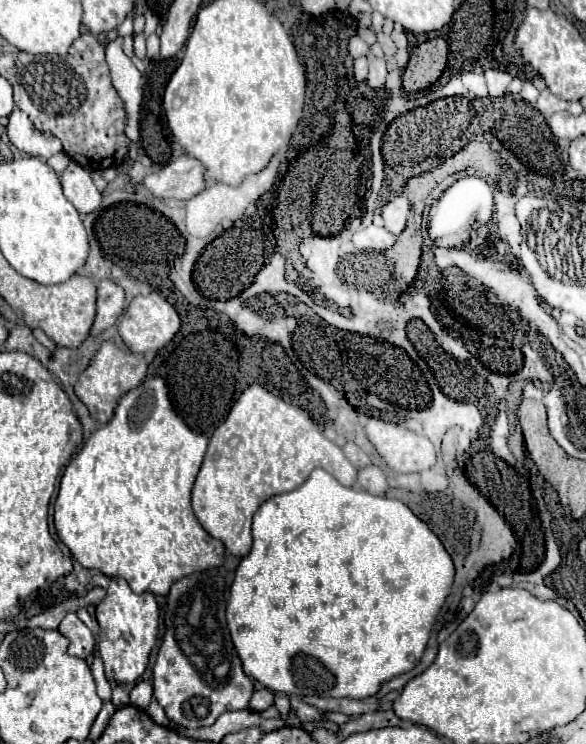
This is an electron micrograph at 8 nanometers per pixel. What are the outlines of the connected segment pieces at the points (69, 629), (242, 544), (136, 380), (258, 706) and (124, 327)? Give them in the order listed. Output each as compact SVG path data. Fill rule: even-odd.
M68 613L58 631L70 639L70 645L68 645L68 653L74 655L74 657L80 657L80 659L88 659L94 655L94 635L92 631L78 619L76 613Z
M250 385L236 397L226 419L216 427L216 431L210 437L204 463L192 487L194 515L200 521L200 525L212 537L220 539L232 555L244 557L252 547L250 525L258 505L262 505L262 501L274 495L296 489L302 483L302 477L306 477L306 473L310 473L310 469L316 469L316 467L326 469L332 477L338 477L342 485L356 483L356 467L344 457L342 449L334 441L324 437L318 423L310 419L310 415L302 407L290 405L280 397L274 397L262 385Z
M106 341L100 345L100 349L98 349L96 357L92 359L92 363L88 365L86 373L82 373L82 377L78 379L78 385L74 387L74 391L80 397L80 401L90 409L90 415L104 425L112 419L118 399L124 393L128 393L130 389L136 389L140 385L140 381L146 375L146 369L148 369L148 363L142 357L136 357L130 351L118 349L114 343Z
M258 689L258 691L254 691L248 707L252 711L258 711L260 713L260 711L266 711L272 703L274 703L274 693L270 689Z
M156 291L148 293L146 297L144 295L134 297L118 323L118 333L132 353L146 353L150 349L154 349L154 351L162 349L166 343L172 341L172 337L178 333L178 329L180 329L180 317L176 313L176 309Z

